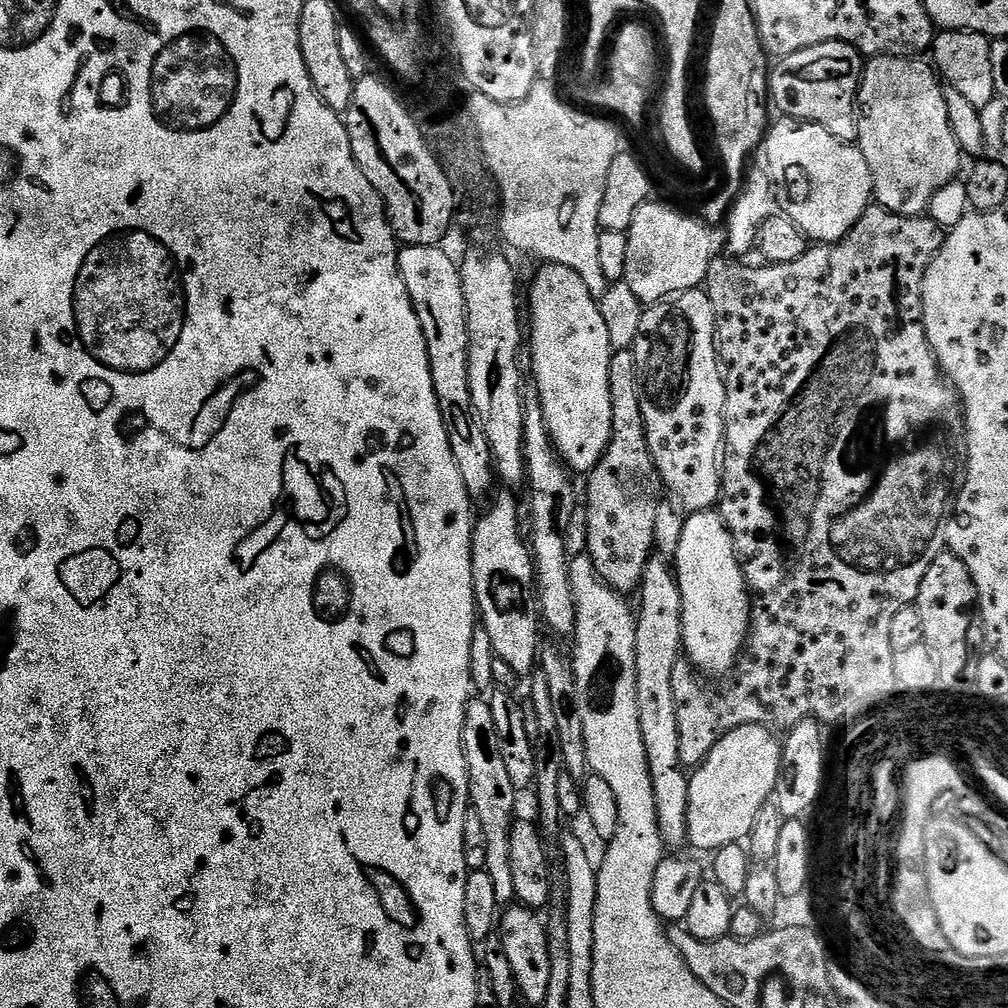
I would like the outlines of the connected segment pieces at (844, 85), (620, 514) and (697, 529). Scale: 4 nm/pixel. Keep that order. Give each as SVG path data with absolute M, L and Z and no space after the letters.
M841 40L822 42L775 61L768 78L771 103L785 117L817 124L844 144L856 140L862 53Z
M613 351L610 358L610 410L612 411L612 433L610 442L591 472L588 480L588 551L587 556L594 562L596 572L610 587L621 594L635 593L646 570L646 562L654 552L654 522L662 499L660 475L654 466L654 458L646 442L646 426L642 418L640 383L635 351Z
M705 510L688 516L686 526L682 530L682 542L678 542L674 557L674 571L682 594L682 648L687 659L701 669L704 667L712 672L731 673L748 642L753 597L750 595L748 583L744 580L742 561L736 555L732 535L719 511Z

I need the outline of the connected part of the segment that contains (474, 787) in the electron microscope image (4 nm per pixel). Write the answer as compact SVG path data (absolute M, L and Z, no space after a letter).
M473 698L468 702L466 718L464 719L464 753L468 763L468 799L470 808L471 811L478 814L478 818L482 821L482 831L486 834L486 846L484 847L486 850L486 862L483 871L488 872L490 879L494 881L494 891L498 897L498 902L502 906L508 906L516 900L514 877L510 870L510 830L512 829L512 821L517 819L518 816L518 812L516 812L518 790L514 786L514 782L510 782L509 774L506 771L502 750L498 743L498 729L494 726L492 705L487 699Z

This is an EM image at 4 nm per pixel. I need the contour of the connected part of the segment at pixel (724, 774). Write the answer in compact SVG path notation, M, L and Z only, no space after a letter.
M743 724L730 730L700 761L688 778L689 845L693 844L708 854L715 854L722 846L738 844L751 837L754 818L758 810L762 810L762 806L773 799L775 784L778 782L782 744L779 739L776 741L776 736L773 729L763 724Z

